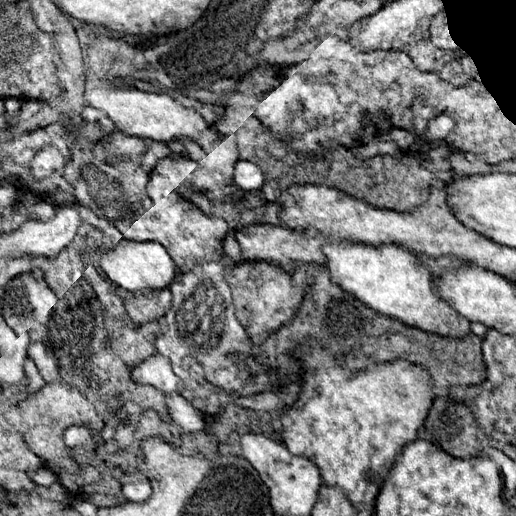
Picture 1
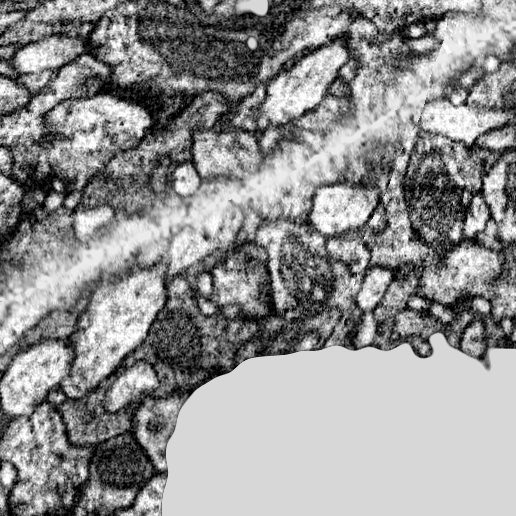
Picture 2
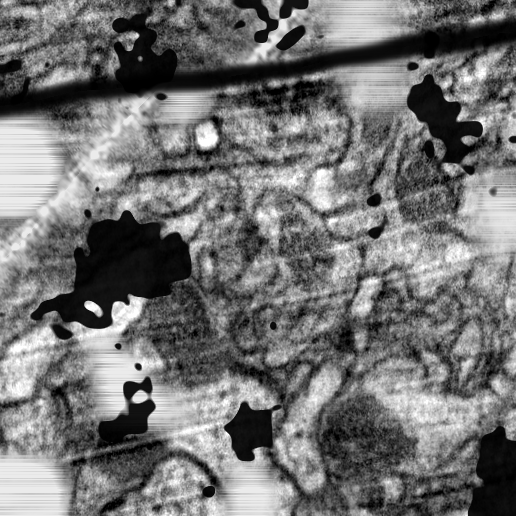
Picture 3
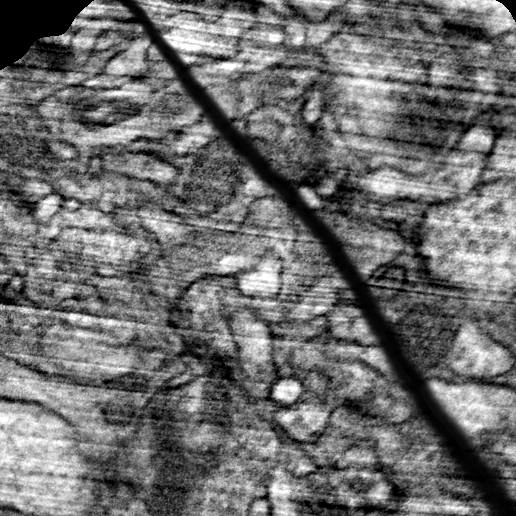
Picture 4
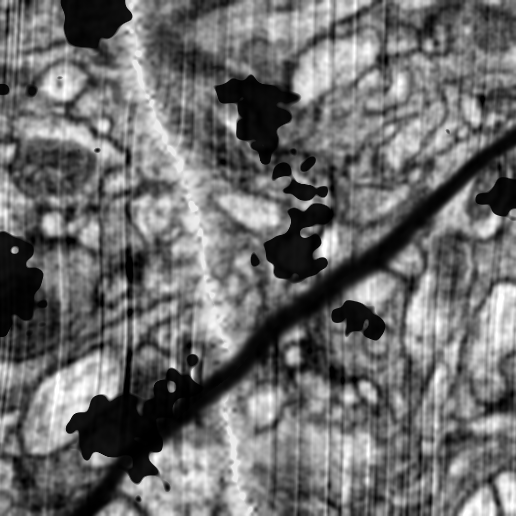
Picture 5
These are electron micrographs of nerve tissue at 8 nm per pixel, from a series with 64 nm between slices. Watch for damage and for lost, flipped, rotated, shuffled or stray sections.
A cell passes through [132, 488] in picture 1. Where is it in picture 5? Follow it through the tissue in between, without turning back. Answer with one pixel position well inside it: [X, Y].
[367, 389]

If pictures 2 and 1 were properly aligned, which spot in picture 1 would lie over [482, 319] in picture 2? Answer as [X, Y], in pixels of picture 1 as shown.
[75, 449]

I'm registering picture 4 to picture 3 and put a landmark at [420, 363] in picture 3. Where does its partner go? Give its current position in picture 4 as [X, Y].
[321, 115]

